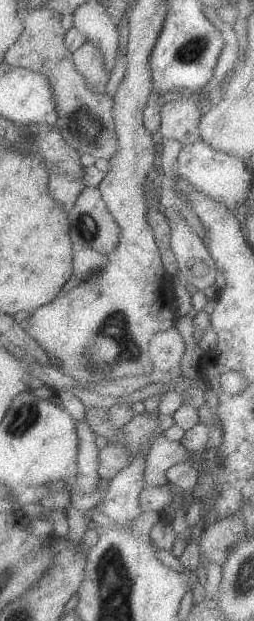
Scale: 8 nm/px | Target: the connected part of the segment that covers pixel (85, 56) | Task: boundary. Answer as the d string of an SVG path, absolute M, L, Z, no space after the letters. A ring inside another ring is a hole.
M87 39L72 53L72 59L75 69L83 75L89 92L102 95L105 92L108 77L103 64L103 55L99 53L99 47Z

